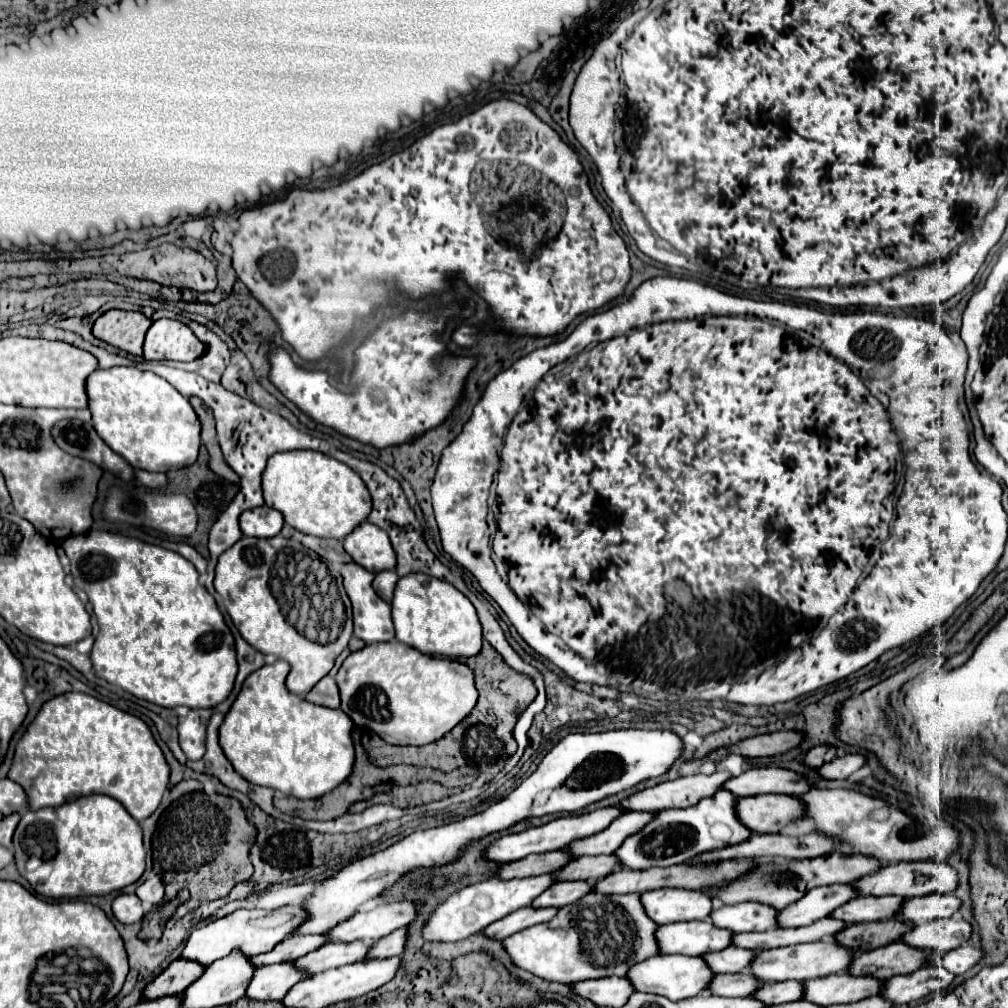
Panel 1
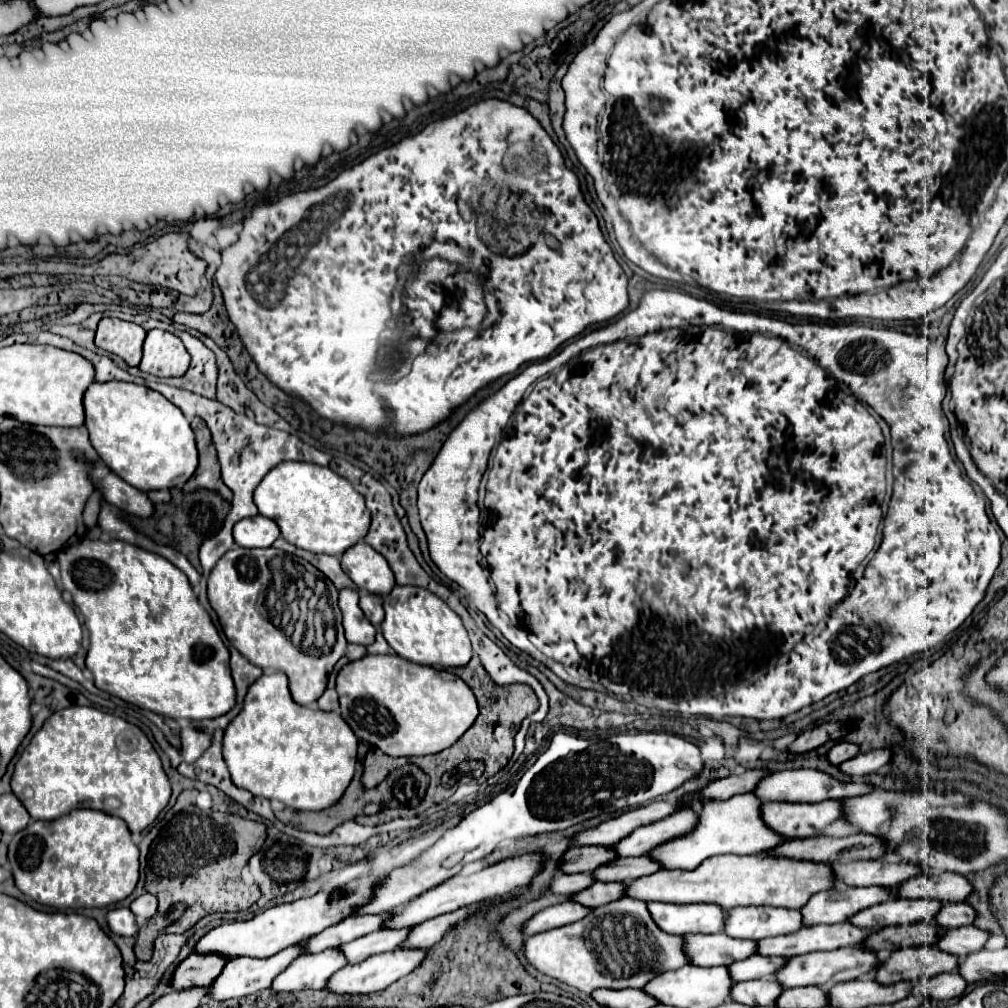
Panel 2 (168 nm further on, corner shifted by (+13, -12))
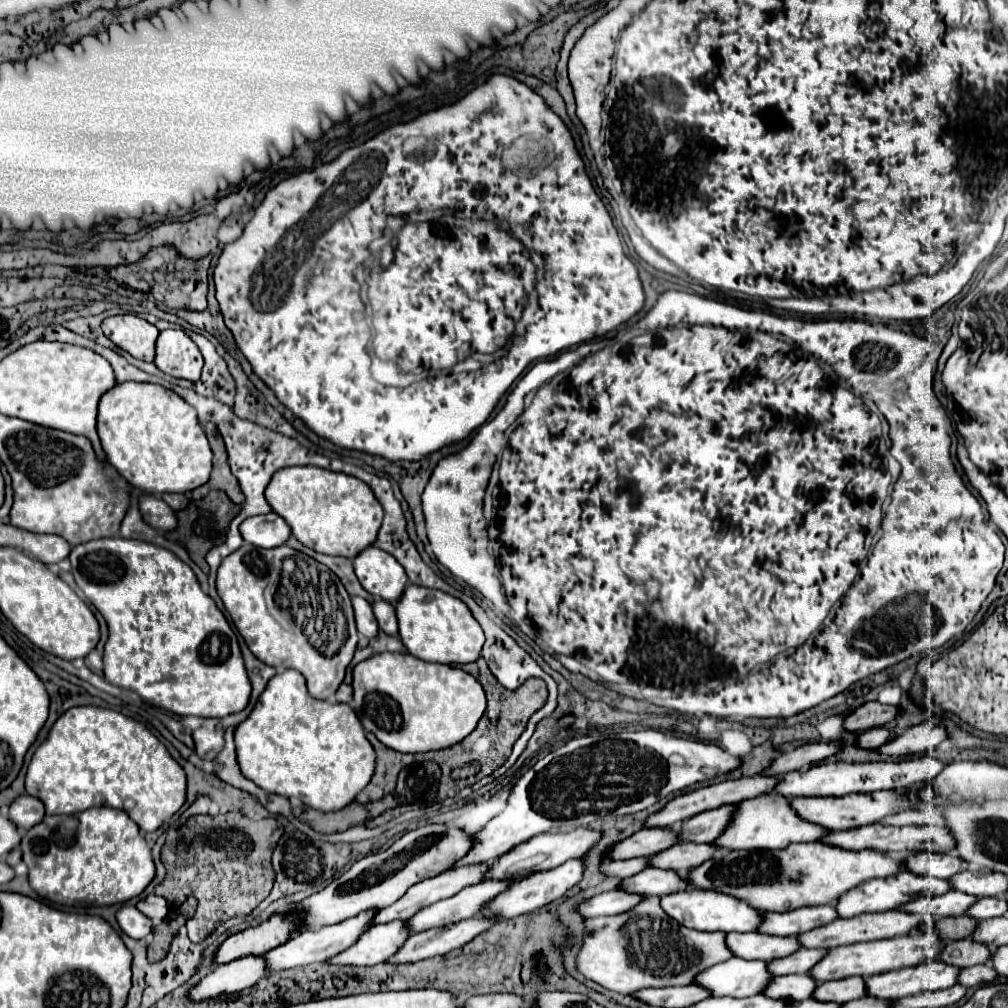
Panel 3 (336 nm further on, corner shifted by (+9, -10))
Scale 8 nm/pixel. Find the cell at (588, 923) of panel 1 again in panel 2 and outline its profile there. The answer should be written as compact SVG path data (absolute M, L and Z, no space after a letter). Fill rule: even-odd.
M634 898L614 900L594 908L578 922L534 934L524 940L522 950L536 970L584 994L596 988L642 988L650 976L688 964L682 956L682 936L662 932L650 920L646 902ZM602 936L620 936L620 950L614 950L614 944L604 944Z

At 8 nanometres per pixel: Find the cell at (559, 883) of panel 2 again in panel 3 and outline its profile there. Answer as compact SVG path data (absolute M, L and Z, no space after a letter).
M630 858L630 860L614 860L610 864L604 866L604 872L608 876L620 876L620 878L628 878L634 876L636 872L644 870L650 864L650 858Z

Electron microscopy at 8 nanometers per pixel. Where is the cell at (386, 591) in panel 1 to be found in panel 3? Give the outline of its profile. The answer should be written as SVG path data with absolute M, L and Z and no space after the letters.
M376 600L372 604L374 608L374 614L378 618L378 624L380 624L380 630L384 630L386 634L398 638L398 620L396 620L396 610L390 602L386 600Z

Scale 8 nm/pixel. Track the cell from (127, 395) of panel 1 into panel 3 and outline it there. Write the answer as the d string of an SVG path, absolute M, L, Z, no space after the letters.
M124 382L106 392L98 406L98 434L108 462L112 462L120 475L134 488L160 496L164 492L188 492L210 480L212 450L208 438L198 422L194 408L190 408L178 394L158 384Z

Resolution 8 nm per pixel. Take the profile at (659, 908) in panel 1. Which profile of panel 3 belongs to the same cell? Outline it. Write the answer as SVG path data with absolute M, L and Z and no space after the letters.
M684 890L662 896L662 908L666 914L670 914L676 922L682 922L682 926L702 930L702 932L754 932L764 922L764 912L748 906L748 902L734 898L730 894L722 894L716 890Z

